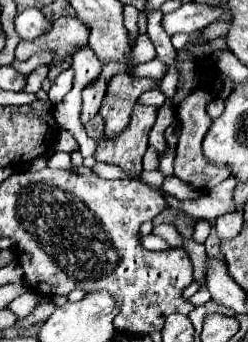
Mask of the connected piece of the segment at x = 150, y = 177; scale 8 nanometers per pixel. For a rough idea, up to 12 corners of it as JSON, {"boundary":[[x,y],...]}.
{"boundary":[[158,170],[140,173],[140,179],[162,192],[164,176]]}

